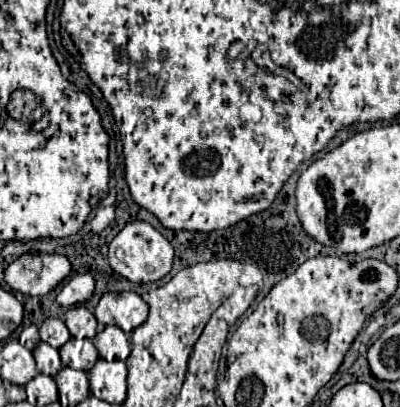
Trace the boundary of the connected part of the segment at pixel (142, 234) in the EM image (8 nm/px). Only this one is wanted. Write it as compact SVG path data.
M133 221L127 223L117 237L109 243L109 265L113 267L115 273L123 275L125 279L133 281L133 283L149 283L149 281L157 281L163 275L167 275L171 271L173 265L173 247L171 243L157 231L153 229L149 223L145 221Z

